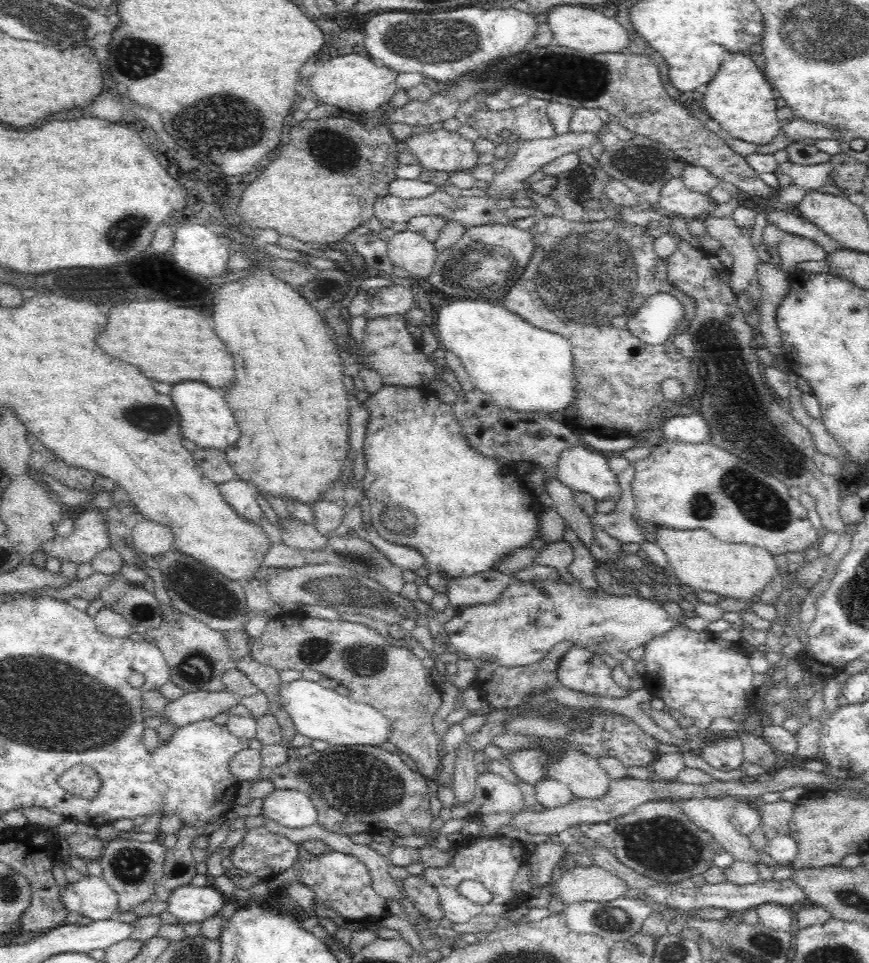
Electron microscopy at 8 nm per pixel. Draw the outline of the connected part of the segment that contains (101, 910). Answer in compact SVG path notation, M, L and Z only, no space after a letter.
M82 875L74 883L66 883L60 890L60 902L66 912L76 912L93 921L116 916L117 892L102 876Z

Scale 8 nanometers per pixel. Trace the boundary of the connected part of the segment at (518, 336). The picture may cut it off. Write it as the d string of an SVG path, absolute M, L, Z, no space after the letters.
M452 300L445 302L438 310L438 316L432 318L438 326L438 340L444 348L459 357L472 384L483 390L500 408L511 408L518 412L535 412L544 417L560 418L564 408L574 402L576 379L572 365L573 349L566 338L548 330L538 330L532 324L520 318L519 314L508 310L502 304L486 300Z

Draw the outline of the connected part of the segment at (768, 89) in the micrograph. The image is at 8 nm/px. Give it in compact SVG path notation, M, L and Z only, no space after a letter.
M732 54L708 82L704 94L704 108L710 119L714 119L728 137L739 138L752 144L768 144L781 128L776 111L776 91L751 56Z

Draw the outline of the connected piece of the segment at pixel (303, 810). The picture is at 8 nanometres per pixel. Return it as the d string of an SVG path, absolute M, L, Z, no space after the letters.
M274 789L263 798L263 813L288 828L304 828L318 823L318 811L311 798L297 790Z

